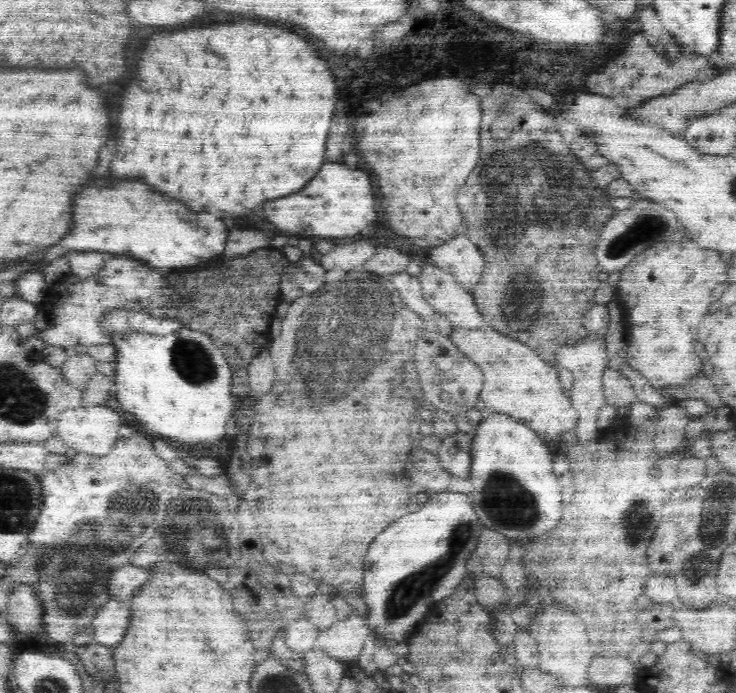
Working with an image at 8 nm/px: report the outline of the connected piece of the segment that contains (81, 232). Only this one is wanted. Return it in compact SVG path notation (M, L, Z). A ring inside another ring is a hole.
M90 182L74 204L74 220L62 240L51 245L46 260L64 256L70 250L100 250L132 257L143 265L160 270L190 270L218 260L226 246L226 226L212 214L192 214L176 200L150 190L148 184L126 182Z

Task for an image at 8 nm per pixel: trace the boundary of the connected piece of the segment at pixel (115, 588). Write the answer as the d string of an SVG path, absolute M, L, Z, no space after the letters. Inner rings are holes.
M127 563L126 566L118 566L108 578L108 593L110 598L130 603L134 594L148 582L150 571L147 567L139 567Z

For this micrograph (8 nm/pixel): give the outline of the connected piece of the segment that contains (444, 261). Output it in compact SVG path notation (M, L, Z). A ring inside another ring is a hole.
M459 232L444 244L427 250L428 261L452 274L467 291L472 291L485 272L485 258L465 233Z

